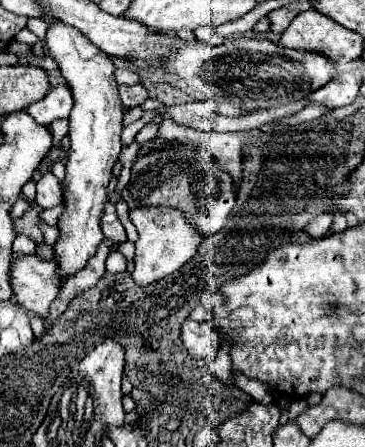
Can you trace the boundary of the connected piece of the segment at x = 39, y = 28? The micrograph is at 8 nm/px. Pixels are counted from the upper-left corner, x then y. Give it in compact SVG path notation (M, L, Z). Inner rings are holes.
M29 18L26 27L32 31L40 40L46 37L48 25L38 18Z

